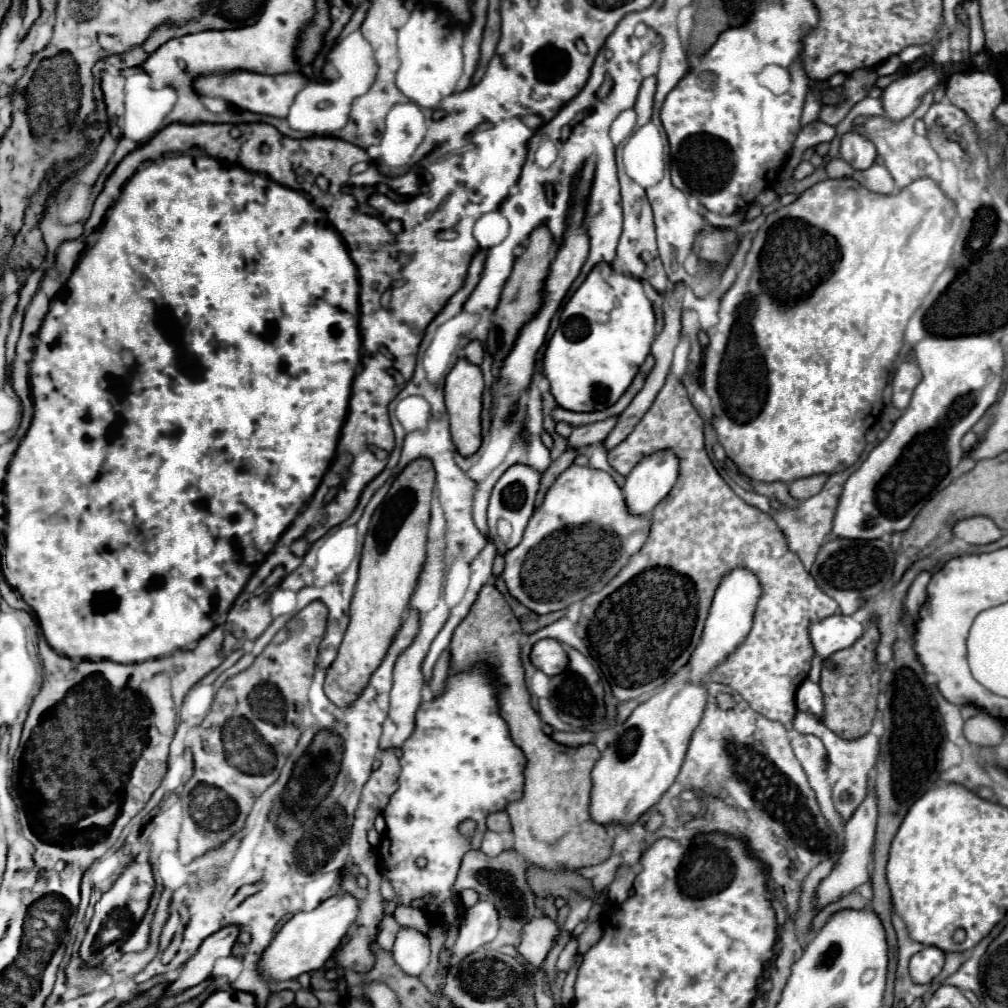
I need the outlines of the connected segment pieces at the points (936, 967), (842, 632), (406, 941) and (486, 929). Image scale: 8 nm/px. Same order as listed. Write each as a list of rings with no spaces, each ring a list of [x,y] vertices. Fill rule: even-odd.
[[[925,947],[921,953],[913,955],[911,963],[909,963],[909,973],[911,973],[913,983],[917,983],[917,985],[931,983],[933,977],[937,977],[941,973],[943,959],[945,959],[945,955],[937,947]]]
[[[831,615],[819,623],[813,623],[809,629],[809,635],[817,655],[813,659],[809,679],[819,681],[819,673],[825,657],[853,645],[863,635],[863,631],[865,631],[865,625],[849,615]]]
[[[403,927],[395,939],[393,947],[395,963],[413,977],[419,977],[429,965],[429,939],[417,929]]]
[[[481,901],[465,911],[465,917],[459,927],[457,943],[451,947],[453,959],[465,959],[475,949],[483,947],[485,943],[493,941],[499,931],[499,917],[497,909],[487,901]]]

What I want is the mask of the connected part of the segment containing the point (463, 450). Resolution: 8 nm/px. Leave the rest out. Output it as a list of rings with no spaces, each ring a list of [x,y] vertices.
[[[459,359],[445,379],[445,405],[451,421],[451,439],[463,457],[471,457],[481,447],[481,409],[483,409],[483,375],[477,365]]]

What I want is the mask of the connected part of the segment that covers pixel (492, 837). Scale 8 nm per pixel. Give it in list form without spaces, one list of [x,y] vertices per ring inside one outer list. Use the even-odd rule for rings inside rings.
[[[487,831],[483,837],[483,843],[481,843],[481,851],[487,853],[489,857],[495,857],[497,853],[501,853],[501,849],[503,849],[501,835],[495,831]]]

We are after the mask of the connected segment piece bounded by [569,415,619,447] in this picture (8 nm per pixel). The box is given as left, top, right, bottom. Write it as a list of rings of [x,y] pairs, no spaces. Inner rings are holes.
[[[617,415],[613,417],[607,417],[603,421],[597,421],[597,423],[587,423],[587,425],[579,425],[573,429],[571,437],[569,437],[569,447],[583,447],[583,445],[595,445],[599,441],[603,441],[611,429],[615,427],[617,423]]]

